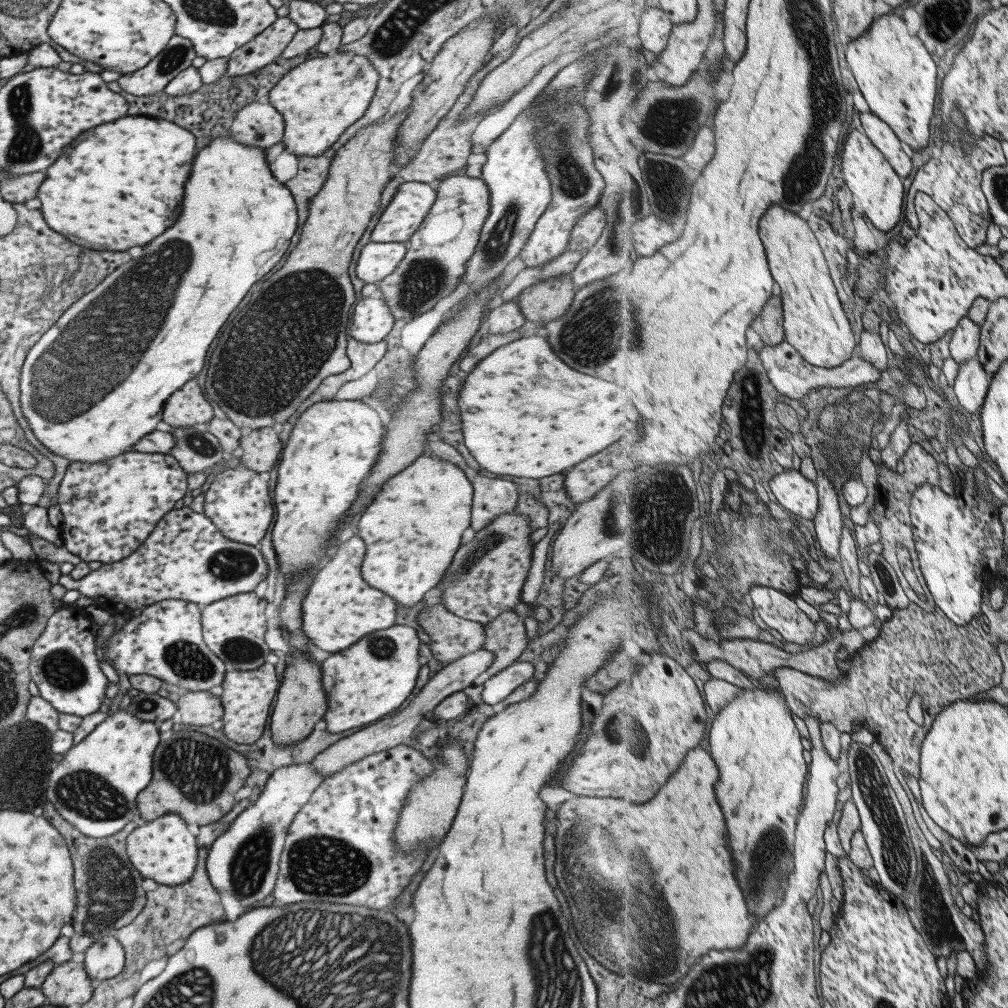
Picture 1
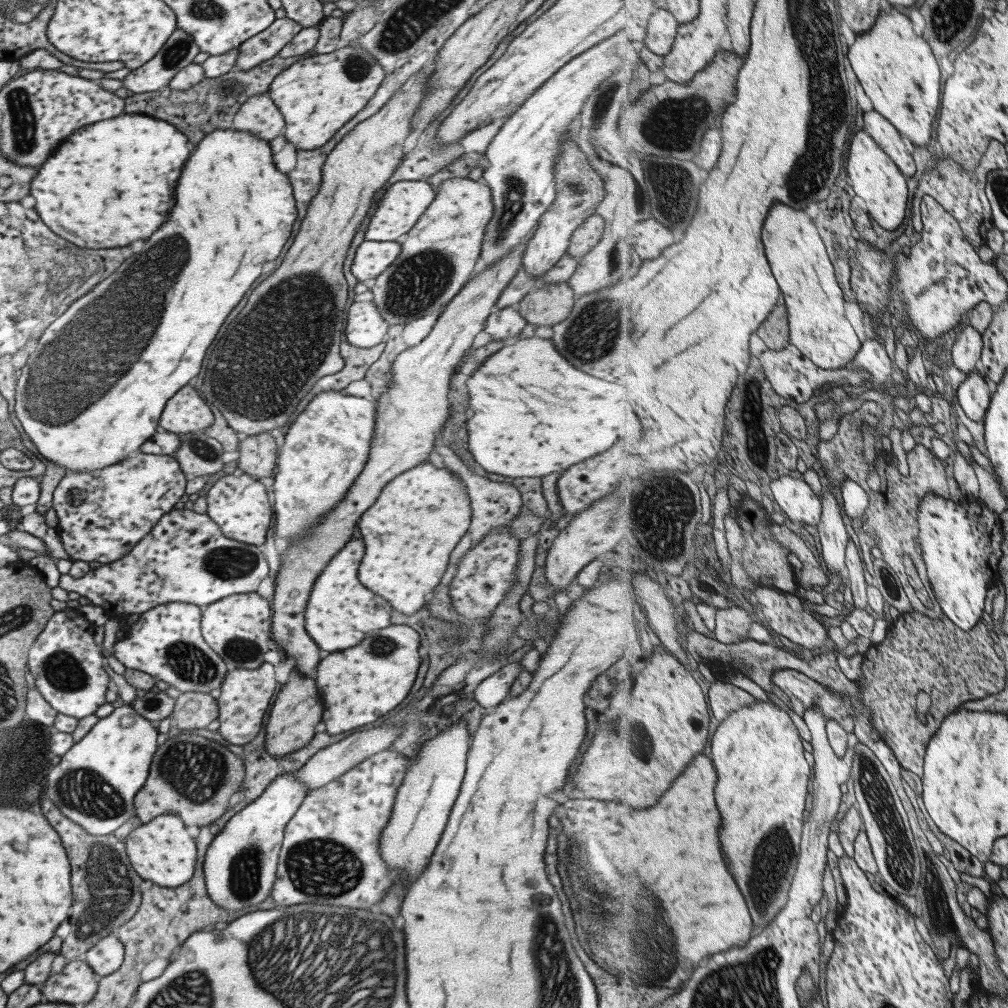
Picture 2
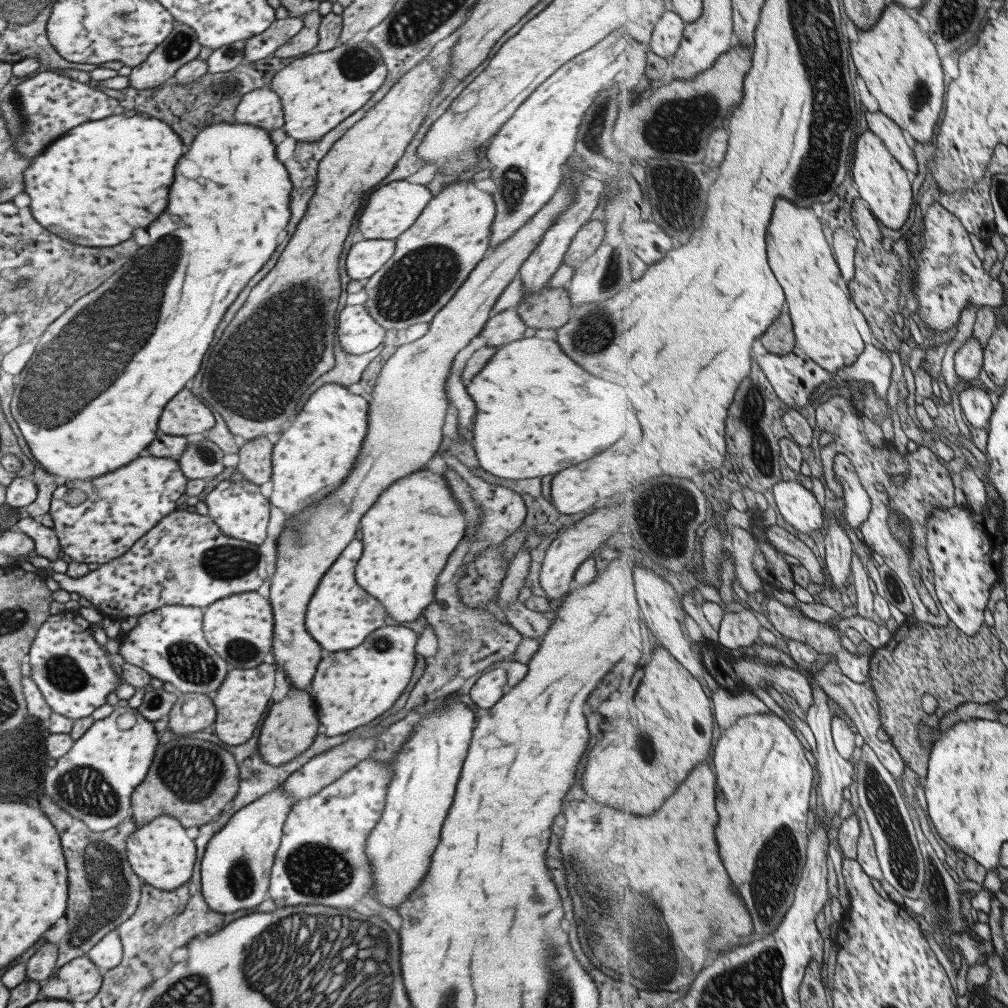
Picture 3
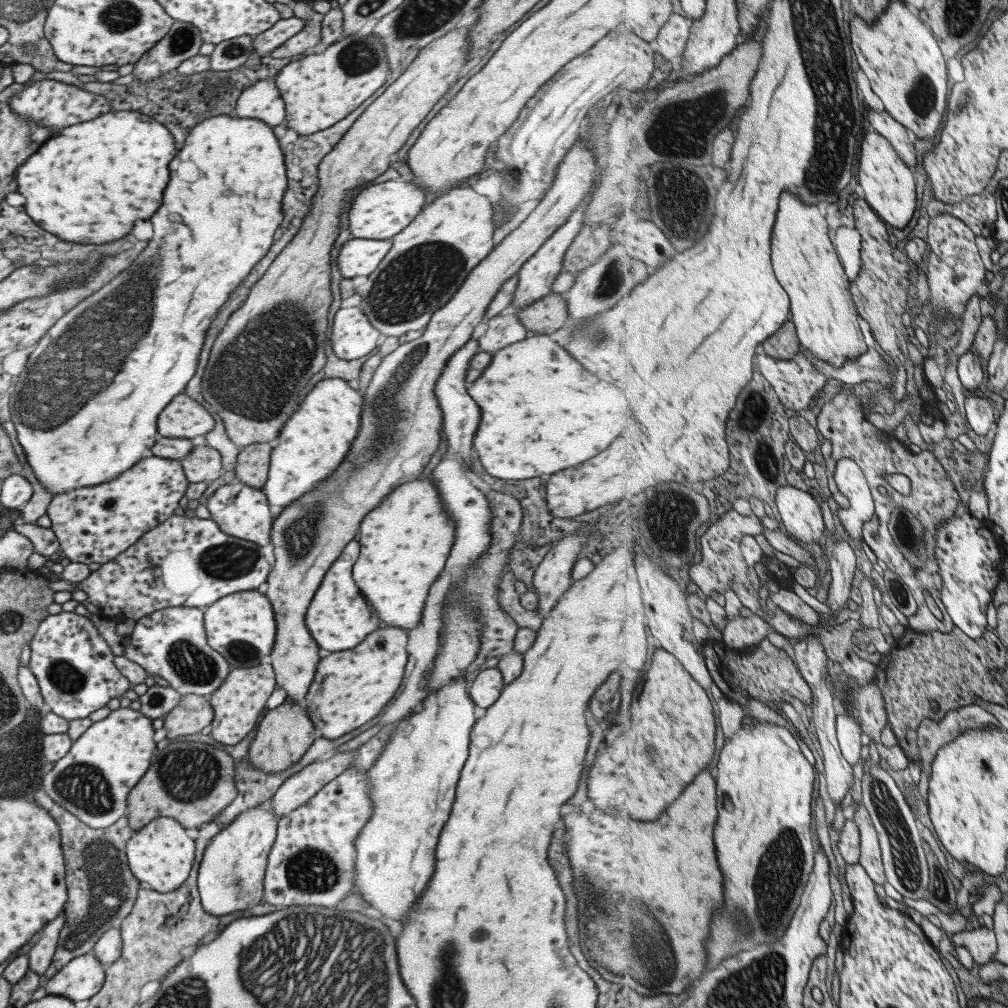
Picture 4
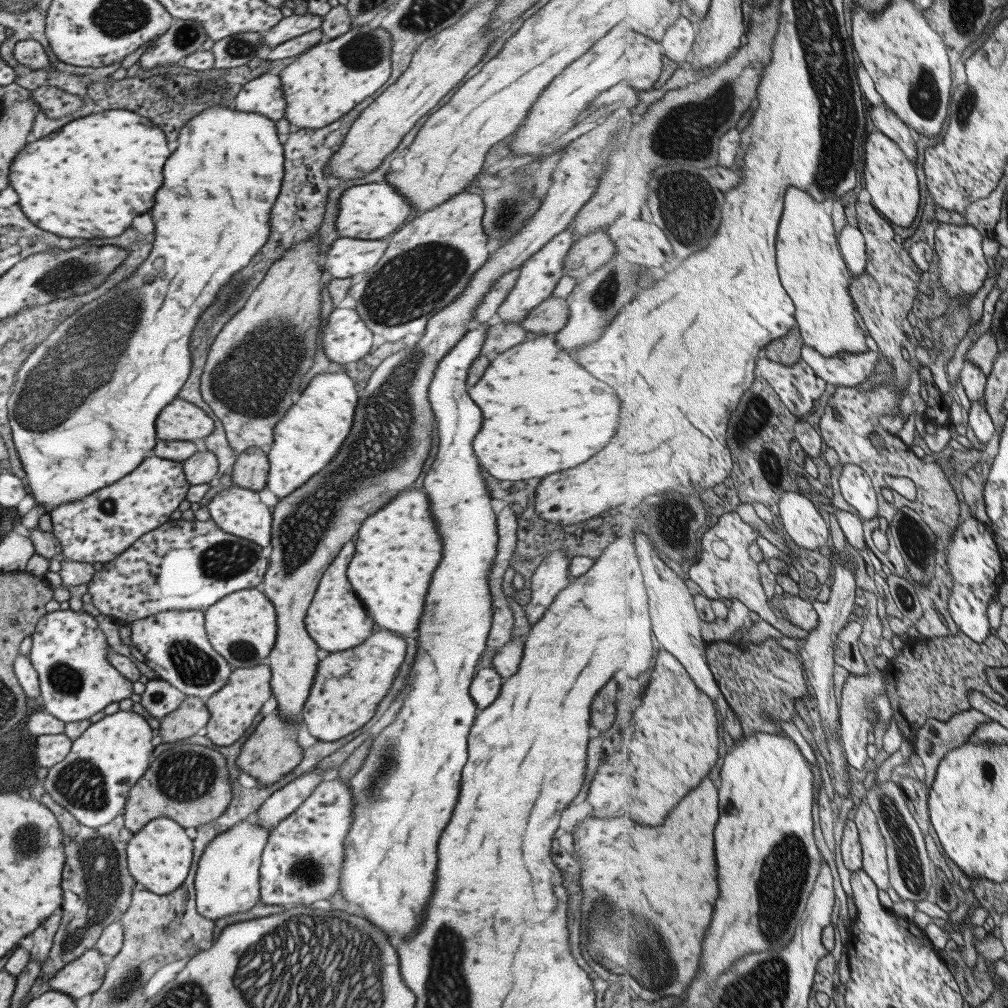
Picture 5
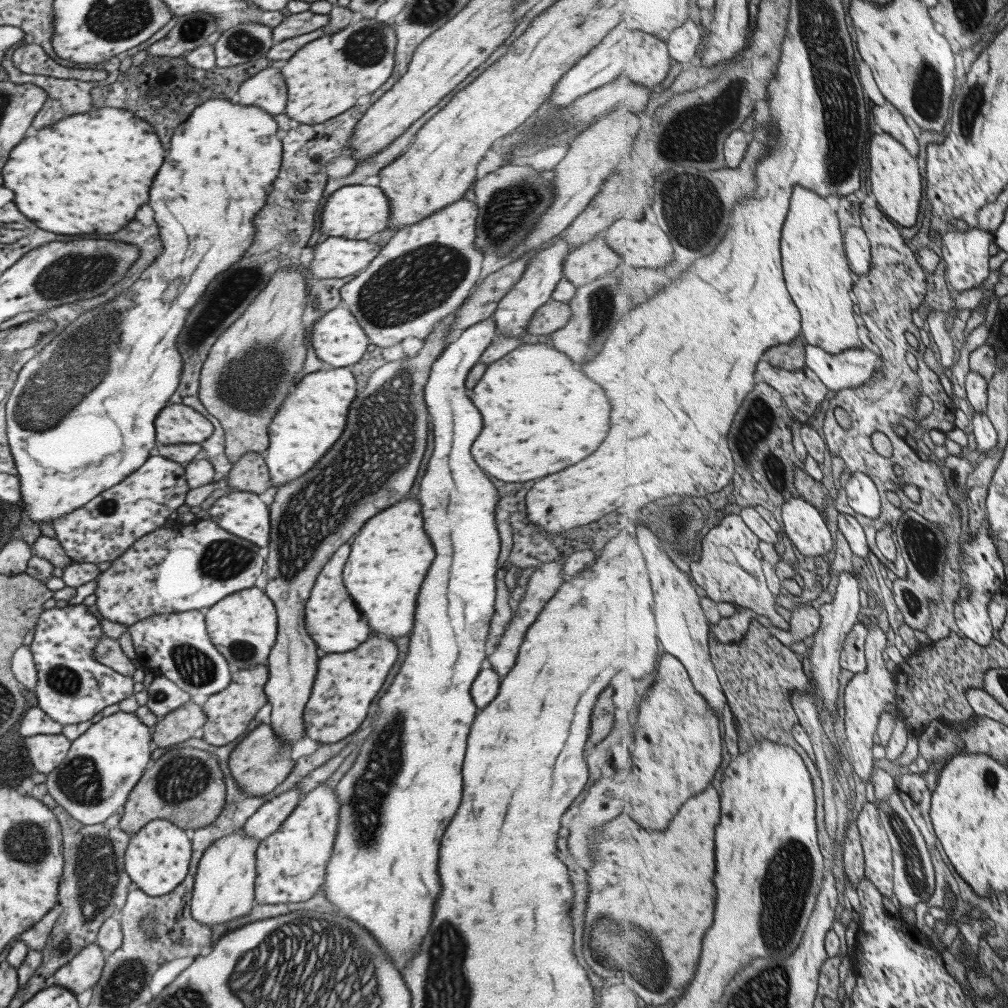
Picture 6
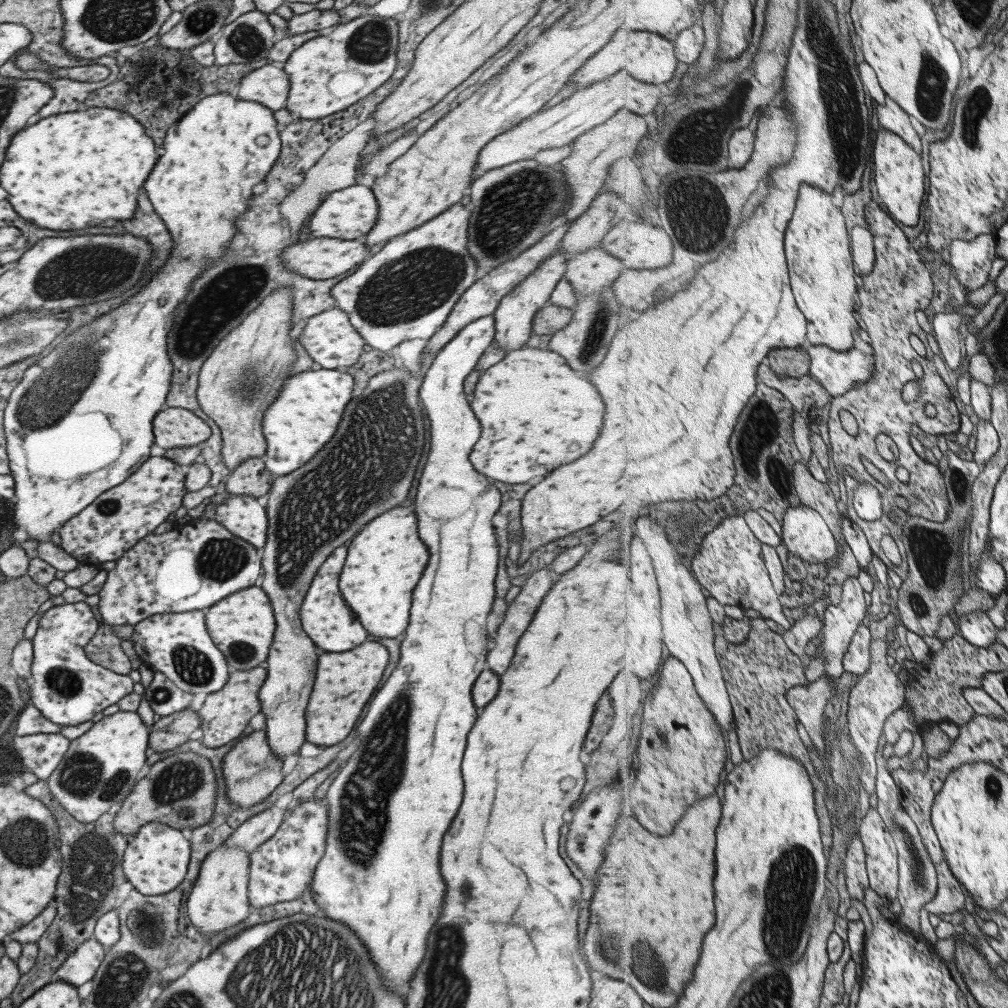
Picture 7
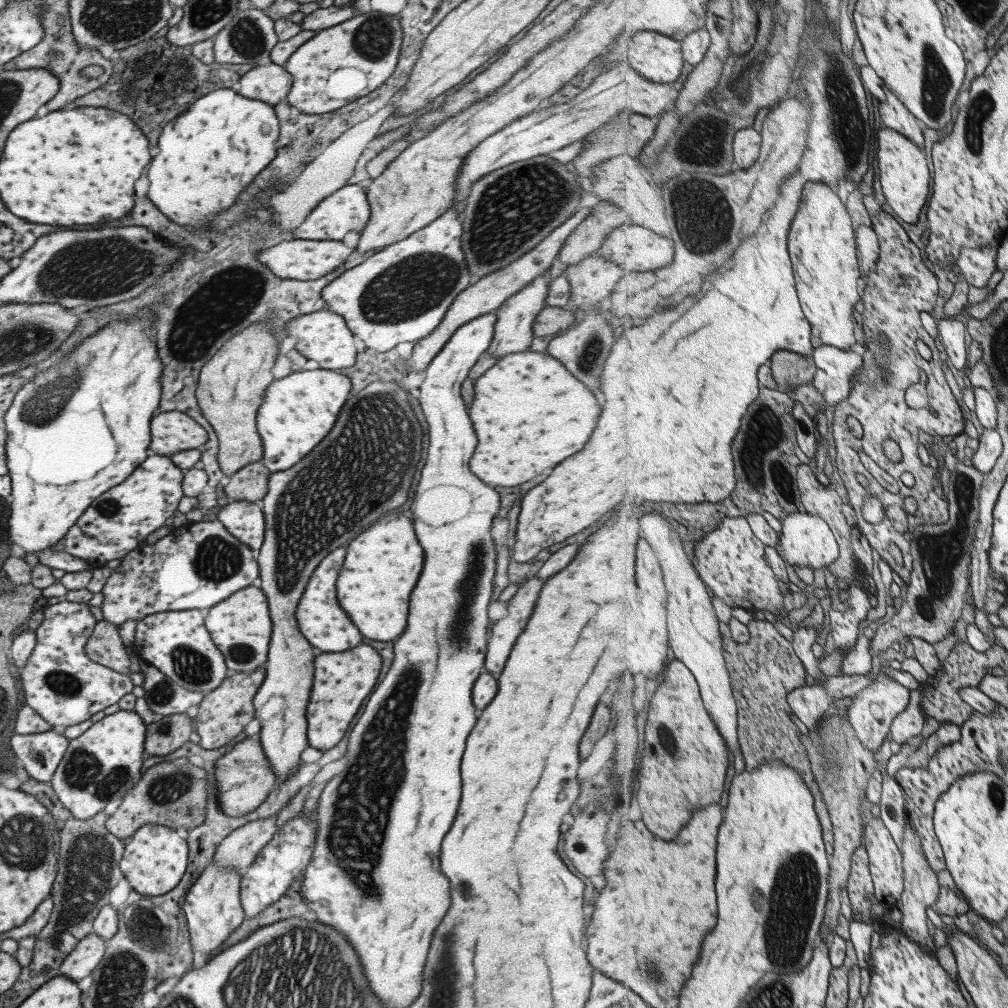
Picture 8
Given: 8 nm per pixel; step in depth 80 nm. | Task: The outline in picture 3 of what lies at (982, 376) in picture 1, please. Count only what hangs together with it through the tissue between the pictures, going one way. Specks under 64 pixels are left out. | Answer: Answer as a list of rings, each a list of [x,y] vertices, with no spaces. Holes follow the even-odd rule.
[[[969,386],[960,394],[960,406],[966,419],[973,427],[990,428],[991,417],[994,413],[991,396],[977,386]]]

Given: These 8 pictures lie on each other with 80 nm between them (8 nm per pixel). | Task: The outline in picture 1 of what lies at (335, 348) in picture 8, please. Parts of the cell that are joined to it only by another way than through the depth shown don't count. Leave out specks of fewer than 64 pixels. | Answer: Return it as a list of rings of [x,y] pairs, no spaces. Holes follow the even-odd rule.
[[[365,297],[353,305],[348,336],[357,342],[376,344],[386,338],[394,321],[382,298]]]

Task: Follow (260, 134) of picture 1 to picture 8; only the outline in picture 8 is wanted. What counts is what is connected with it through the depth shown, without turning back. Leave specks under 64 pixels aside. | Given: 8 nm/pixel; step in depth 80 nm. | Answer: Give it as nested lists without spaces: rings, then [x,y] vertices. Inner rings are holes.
[[[268,61],[245,71],[238,78],[237,93],[245,98],[260,100],[272,107],[285,101],[292,78],[282,65]]]

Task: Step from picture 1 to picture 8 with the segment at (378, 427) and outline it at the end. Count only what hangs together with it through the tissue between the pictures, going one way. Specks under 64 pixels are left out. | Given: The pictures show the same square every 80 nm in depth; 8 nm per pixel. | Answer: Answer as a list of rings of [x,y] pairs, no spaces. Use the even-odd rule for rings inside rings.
[[[305,368],[303,371],[292,372],[285,378],[273,380],[265,390],[255,417],[262,444],[261,465],[272,473],[287,470],[305,458],[305,454],[309,454],[331,430],[339,411],[351,396],[350,392],[351,382],[347,376],[322,368]]]

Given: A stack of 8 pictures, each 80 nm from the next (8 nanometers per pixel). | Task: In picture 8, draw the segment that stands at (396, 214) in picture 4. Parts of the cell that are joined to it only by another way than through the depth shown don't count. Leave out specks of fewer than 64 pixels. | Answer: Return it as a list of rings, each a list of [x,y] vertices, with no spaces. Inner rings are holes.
[[[355,184],[343,185],[331,194],[322,198],[312,209],[303,222],[292,230],[292,238],[303,240],[341,240],[350,230],[361,232],[368,218],[371,216],[366,191]]]

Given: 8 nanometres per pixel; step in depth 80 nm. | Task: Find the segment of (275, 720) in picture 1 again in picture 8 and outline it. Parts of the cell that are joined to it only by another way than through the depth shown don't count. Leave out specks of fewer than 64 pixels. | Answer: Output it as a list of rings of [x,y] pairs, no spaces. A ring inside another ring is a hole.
[[[258,734],[245,737],[232,749],[217,758],[215,770],[210,772],[210,781],[216,783],[216,800],[227,816],[241,816],[252,812],[265,801],[265,797],[275,787],[275,779],[268,760],[263,754]]]

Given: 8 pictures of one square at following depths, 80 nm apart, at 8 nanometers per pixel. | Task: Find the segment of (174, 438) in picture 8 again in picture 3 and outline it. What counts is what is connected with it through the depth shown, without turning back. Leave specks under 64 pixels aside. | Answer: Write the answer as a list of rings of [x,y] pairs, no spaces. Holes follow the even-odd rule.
[[[187,388],[165,403],[157,422],[163,434],[183,437],[187,434],[203,434],[213,424],[213,416],[207,405],[195,398]]]

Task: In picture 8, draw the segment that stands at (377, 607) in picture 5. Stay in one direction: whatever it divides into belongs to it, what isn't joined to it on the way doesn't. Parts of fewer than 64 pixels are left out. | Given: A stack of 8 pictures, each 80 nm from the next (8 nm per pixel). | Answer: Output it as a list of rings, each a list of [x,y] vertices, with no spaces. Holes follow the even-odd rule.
[[[401,514],[383,516],[347,544],[345,560],[335,582],[337,602],[365,638],[389,642],[403,632],[409,592],[415,586],[421,564],[423,552],[415,540],[411,520]]]

